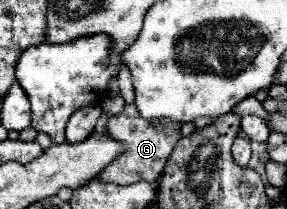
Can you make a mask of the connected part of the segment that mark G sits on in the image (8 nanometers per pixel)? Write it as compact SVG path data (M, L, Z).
M130 103L122 109L120 115L114 115L106 123L106 133L122 143L122 155L116 157L100 175L100 181L112 181L116 185L132 185L136 181L152 181L162 175L164 165L176 145L180 135L180 123L172 119L160 119L160 121L148 121L142 119L136 105Z

